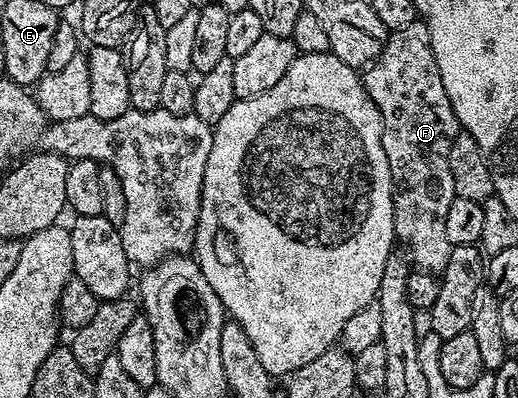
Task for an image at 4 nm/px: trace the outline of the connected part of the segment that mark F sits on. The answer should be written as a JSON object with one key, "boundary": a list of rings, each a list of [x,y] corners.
{"boundary":[[[419,18],[408,26],[393,29],[387,35],[382,52],[366,65],[361,78],[368,98],[372,98],[373,108],[382,119],[382,145],[394,187],[394,239],[406,247],[405,255],[417,271],[419,268],[419,273],[441,274],[444,266],[448,266],[448,254],[452,247],[444,221],[448,218],[448,206],[452,206],[455,197],[452,174],[448,170],[448,150],[452,150],[452,142],[458,136],[460,125],[452,110],[452,102],[448,102],[448,90],[444,90],[442,75],[432,54],[428,26],[424,21]]]}

